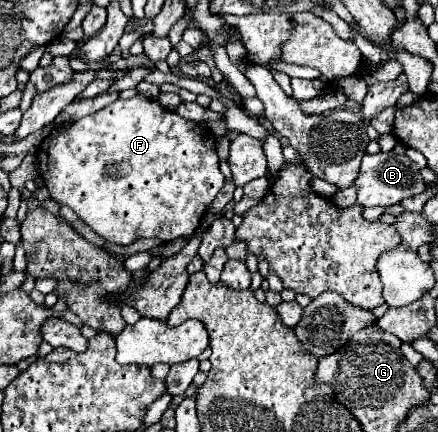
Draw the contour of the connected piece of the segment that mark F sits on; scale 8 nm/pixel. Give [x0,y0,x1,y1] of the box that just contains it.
[38,96,224,246]

